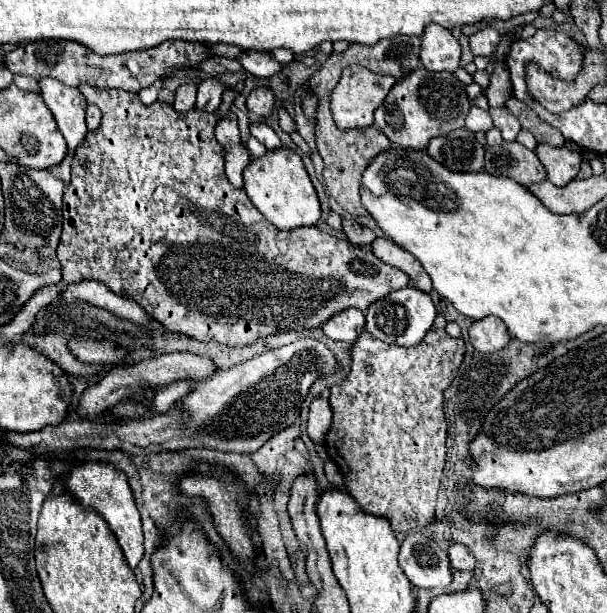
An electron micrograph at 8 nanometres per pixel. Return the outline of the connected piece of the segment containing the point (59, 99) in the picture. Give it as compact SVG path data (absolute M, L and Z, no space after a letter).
M39 79L39 89L69 149L77 149L77 145L85 139L85 133L87 133L87 127L85 127L87 101L83 93L75 87L67 87L59 83L57 79Z

